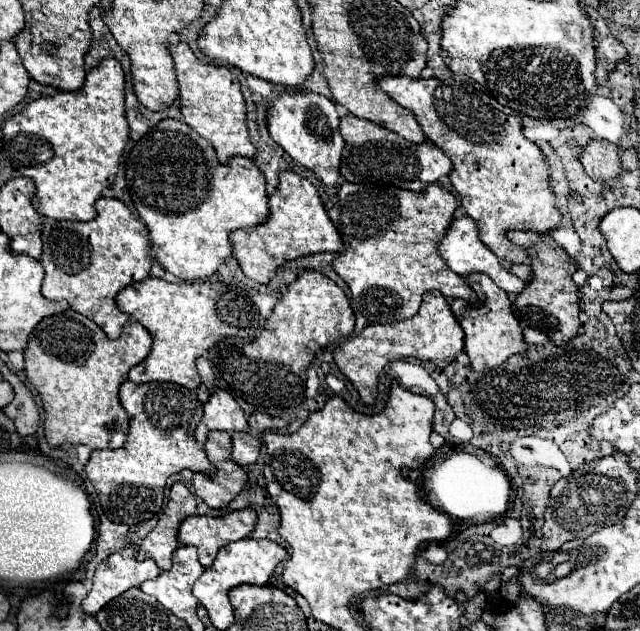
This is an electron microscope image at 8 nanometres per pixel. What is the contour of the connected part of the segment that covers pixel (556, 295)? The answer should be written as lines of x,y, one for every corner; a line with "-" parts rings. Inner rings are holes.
509,231
507,237
527,249
531,257
533,267
533,279
527,283
525,291
517,295
513,303
515,317
523,327
533,327
541,333
545,333
555,345
567,345
571,339
577,337
581,329
579,321
579,287
573,283
573,273
577,271
577,263
567,251
547,233
535,233
535,231

